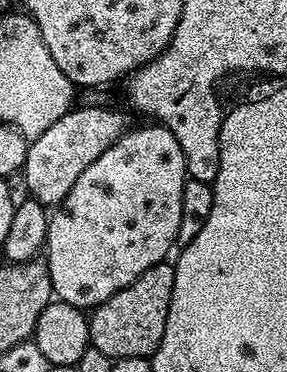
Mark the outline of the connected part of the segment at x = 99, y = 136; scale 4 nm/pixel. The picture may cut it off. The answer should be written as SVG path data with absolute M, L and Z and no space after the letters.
M76 106L69 109L45 133L36 136L25 151L27 154L24 160L24 184L28 187L27 195L42 205L59 206L66 198L66 194L70 194L74 182L78 182L78 178L82 178L83 170L86 170L90 163L96 162L127 130L126 118L118 110L102 106L84 106L82 108Z

